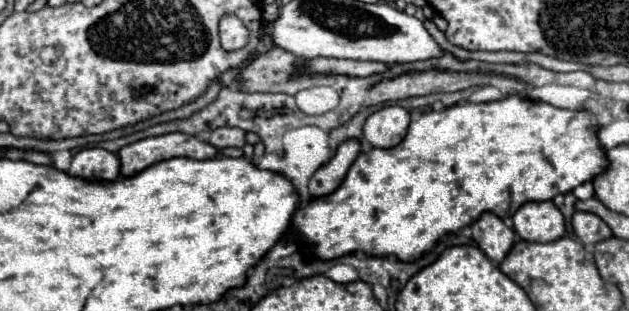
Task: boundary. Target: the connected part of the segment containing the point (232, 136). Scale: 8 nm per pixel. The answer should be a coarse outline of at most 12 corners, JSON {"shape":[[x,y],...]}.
{"shape":[[217,128],[207,142],[215,148],[243,146],[241,128]]}

